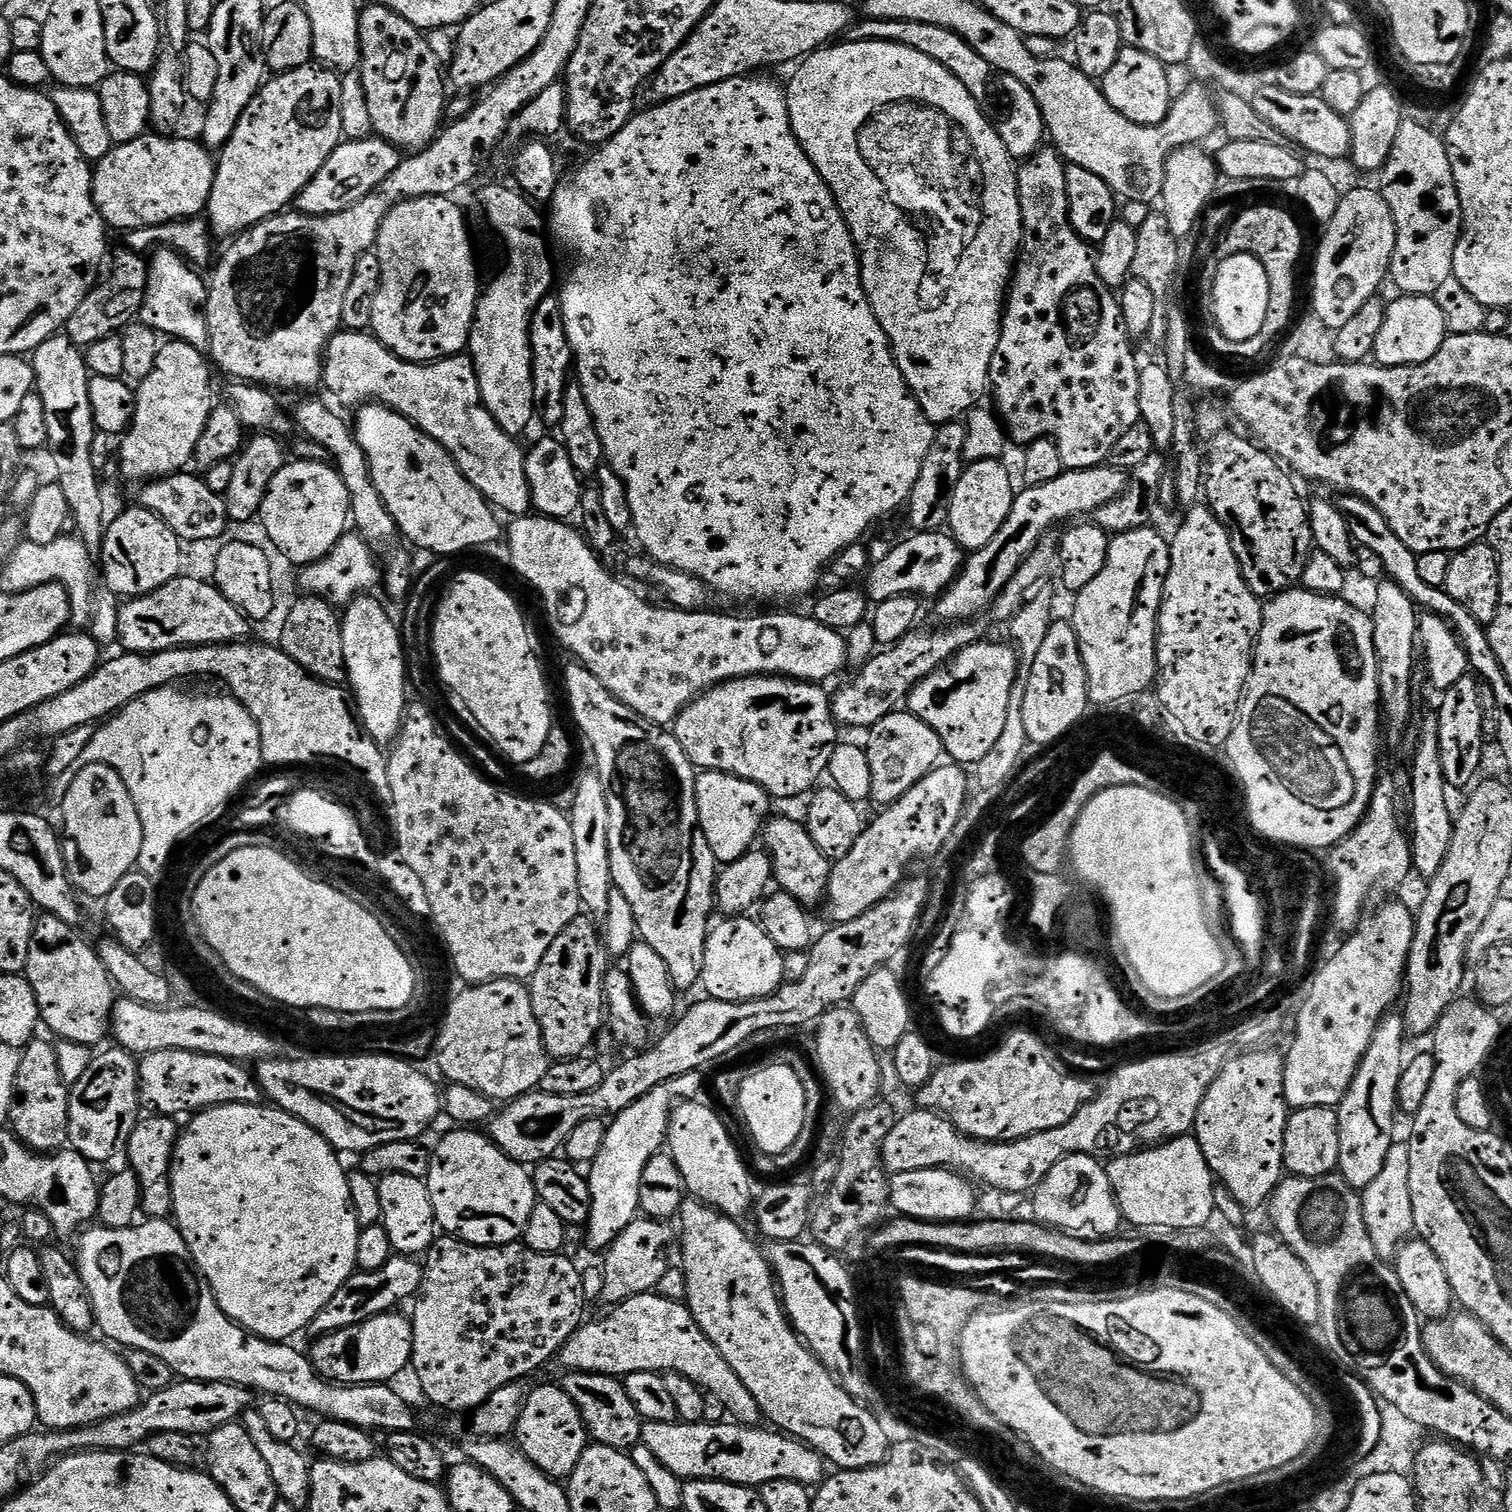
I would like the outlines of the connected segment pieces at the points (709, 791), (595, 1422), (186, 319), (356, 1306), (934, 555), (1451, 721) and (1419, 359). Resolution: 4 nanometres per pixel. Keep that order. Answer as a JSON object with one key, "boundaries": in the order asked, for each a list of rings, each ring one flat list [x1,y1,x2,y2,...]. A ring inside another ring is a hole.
{"boundaries":[[[705,771,696,777,696,801,702,834,706,834,706,842,710,842,710,850,714,850,716,861,724,866,741,860,753,851,755,844,752,843,761,839,770,816,768,811,773,804,768,791,754,782,727,776,725,772]],[[568,1372,565,1377,563,1390,570,1394,574,1406,578,1406,584,1427,595,1443,621,1450,631,1450,641,1443,646,1421,638,1414,638,1406,630,1402,630,1394,626,1394,623,1383,617,1377,603,1376,597,1372]],[[157,247,147,261,148,284,138,315,139,323,150,326,161,337,181,340,204,350,208,347,208,286,195,267,172,248]],[[393,1255,386,1266,377,1272,357,1271,347,1284,338,1290,334,1303,323,1313,325,1329,353,1328,383,1312,399,1309,403,1300,411,1301,424,1287,424,1268,419,1259,411,1256]],[[917,531,909,540,894,545,880,561,876,560,869,567,866,573,867,597,876,606,899,596,939,598,960,575,965,559,965,549,961,548,947,531]],[[1472,674,1454,682,1450,690,1443,692,1441,700,1444,701,1438,709,1438,746,1442,754,1442,770,1446,774,1448,787,1452,790,1464,787,1467,789,1477,779,1476,771,1484,760,1486,741,1482,730,1482,702,1480,701,1482,688,1479,688,1476,682,1478,683,1477,677]],[[1403,294,1397,297,1393,304,1389,303,1385,307,1382,330,1378,330,1374,360,1383,368,1426,362,1434,358,1434,354,1438,354,1445,336,1449,335,1446,318,1442,318,1442,310,1438,310,1438,302,1433,297]]]}

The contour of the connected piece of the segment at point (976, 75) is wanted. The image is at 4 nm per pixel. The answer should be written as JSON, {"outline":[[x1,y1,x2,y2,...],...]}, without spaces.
{"outline":[[863,19,862,23,856,22,846,31,847,41,877,40,878,42,894,42,898,46,910,46,910,50,918,50,918,54,926,54,926,58,934,58,978,102,983,110,984,117,994,126,994,130,1002,138,1009,156,1013,161,1023,162,1029,160,1032,155,1039,152,1046,140,1046,129,1042,110,1038,102,1034,102,1034,94,1018,78,1010,78,1002,70,990,66,970,42,966,42,954,30,942,30,942,26,930,26,927,22,894,22,893,20,869,20]]}

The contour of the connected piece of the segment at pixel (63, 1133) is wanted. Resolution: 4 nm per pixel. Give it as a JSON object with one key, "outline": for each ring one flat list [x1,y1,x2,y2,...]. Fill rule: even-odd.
{"outline":[[33,1039,23,1049,20,1069,16,1075,16,1094,10,1113,10,1128,15,1136,34,1152,47,1154,61,1151,68,1144,68,1098,69,1081,65,1080,58,1064,56,1044]]}

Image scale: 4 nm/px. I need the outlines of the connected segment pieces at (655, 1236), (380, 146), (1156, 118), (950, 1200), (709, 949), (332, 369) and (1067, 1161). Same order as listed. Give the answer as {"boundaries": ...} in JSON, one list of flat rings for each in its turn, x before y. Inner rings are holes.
{"boundaries":[[[637,1218,625,1228,604,1257,604,1292,612,1302,629,1300,644,1292,659,1289,670,1267,668,1255,674,1252,678,1236,671,1223,651,1218]],[[369,138,366,140,344,140,322,162,322,170,306,182,306,186,296,196,294,208,297,212,304,212,308,216,329,216,338,214,375,192,394,170,398,170,402,159,401,149,387,140]],[[1125,46,1118,54,1118,62,1110,74,1106,74,1102,81,1104,97,1130,122,1135,124,1160,124,1168,116,1172,108,1174,91,1168,81,1169,69,1158,58,1146,54,1137,48]],[[953,1169,895,1172,889,1177,889,1205,895,1213,907,1219,935,1220,939,1223,962,1222,971,1217,969,1215,976,1206,976,1196,971,1186,974,1187]],[[744,914,724,918,720,925,717,923,708,933,702,988,708,991,705,993,713,1000,741,1004,769,996,785,983,784,953,768,937,763,924,748,918]],[[341,330,324,351,322,384,325,389,328,387,328,392,334,399,341,400,344,404,363,406,375,402,388,405,406,417,411,424,416,425,421,432,438,441,452,455,452,461,462,470,466,479,484,495,493,509,501,513,509,512,509,517,512,518,529,515,533,503,526,477,525,449,520,449,521,441,506,434,506,430,502,430,502,426,494,422,490,410,486,410,476,372,472,369,471,359,467,355,447,356,445,360,435,360,432,364,415,364,393,354,375,335]],[[1092,1156,1062,1158,1062,1162,1058,1162,1058,1166,1054,1166,1054,1170,1050,1170,1050,1174,1046,1174,1046,1178,1036,1187,1031,1200,1032,1208,1036,1211,1035,1219,1039,1223,1069,1234,1083,1234,1088,1238,1112,1238,1119,1233,1116,1231,1122,1225,1120,1208,1116,1205,1116,1195,1112,1192,1105,1165]]]}

